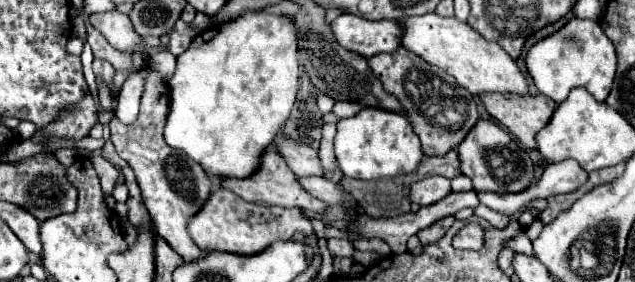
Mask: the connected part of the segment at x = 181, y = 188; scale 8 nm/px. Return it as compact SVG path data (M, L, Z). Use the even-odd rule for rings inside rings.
M151 73L145 81L145 93L141 99L141 111L133 125L125 125L119 119L109 123L111 129L111 143L115 145L117 153L133 167L137 175L137 183L143 193L145 207L151 219L157 225L157 233L171 245L175 253L179 253L187 263L201 259L205 253L195 247L187 223L195 217L211 193L211 179L207 173L187 155L167 147L163 139L163 127L167 121L167 95L169 87L161 81L157 73Z

